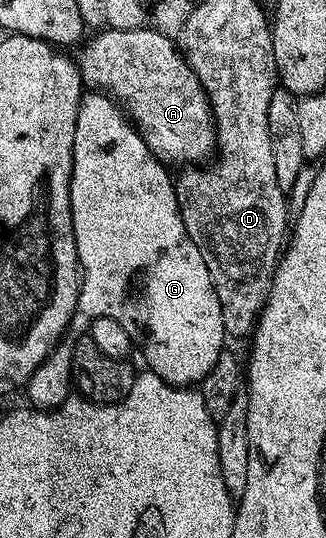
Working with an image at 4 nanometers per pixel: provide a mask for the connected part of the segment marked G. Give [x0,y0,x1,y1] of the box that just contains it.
[25,90,227,410]

